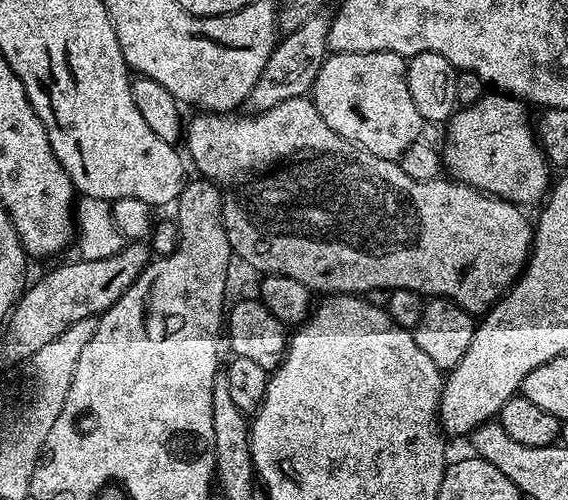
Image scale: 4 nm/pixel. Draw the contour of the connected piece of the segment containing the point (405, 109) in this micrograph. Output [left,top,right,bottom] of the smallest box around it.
[313,52,425,162]

